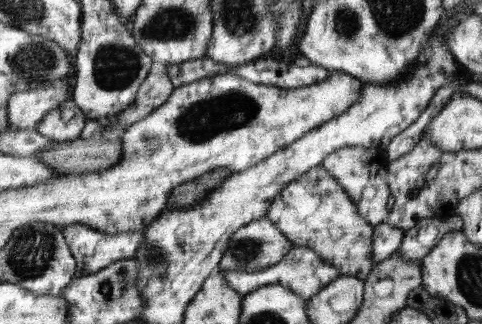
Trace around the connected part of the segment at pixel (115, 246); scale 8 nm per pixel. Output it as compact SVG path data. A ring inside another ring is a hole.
M72 224L70 226L61 227L62 234L69 244L72 256L76 261L77 276L96 274L102 268L122 260L134 258L134 253L138 249L138 245L144 240L144 229L134 230L134 232L122 232L122 234L102 234L98 230L92 230L90 226L84 224Z

